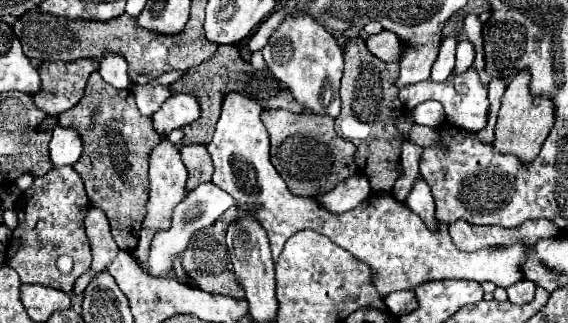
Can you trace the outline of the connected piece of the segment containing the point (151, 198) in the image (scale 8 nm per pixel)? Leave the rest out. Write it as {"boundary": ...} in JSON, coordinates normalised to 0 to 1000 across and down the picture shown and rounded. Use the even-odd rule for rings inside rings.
{"boundary":[[[285,424],[285,437],[264,474],[264,591],[261,591],[261,628],[257,628],[257,672],[250,684],[250,721],[246,721],[246,746],[243,746],[243,759],[254,759],[250,777],[261,771],[264,740],[278,709],[299,703],[303,647],[324,616],[327,554],[331,554],[331,536],[327,536],[327,517],[317,492],[310,449],[296,443],[292,424]]]}

